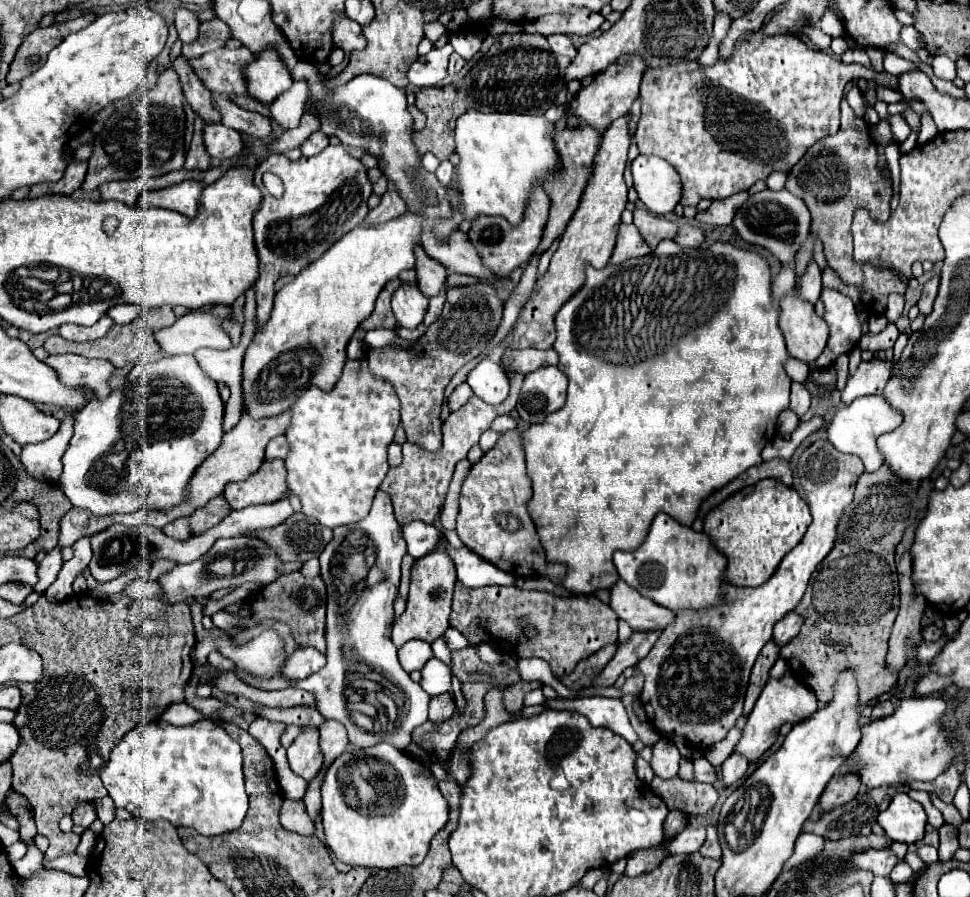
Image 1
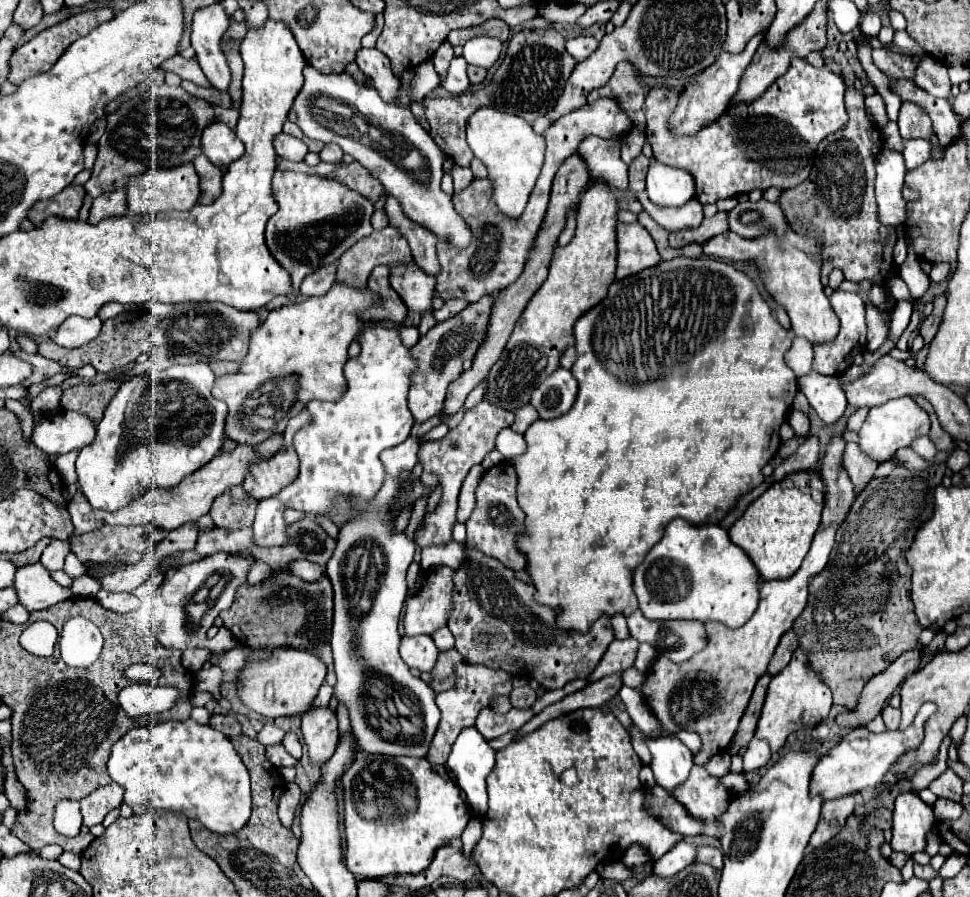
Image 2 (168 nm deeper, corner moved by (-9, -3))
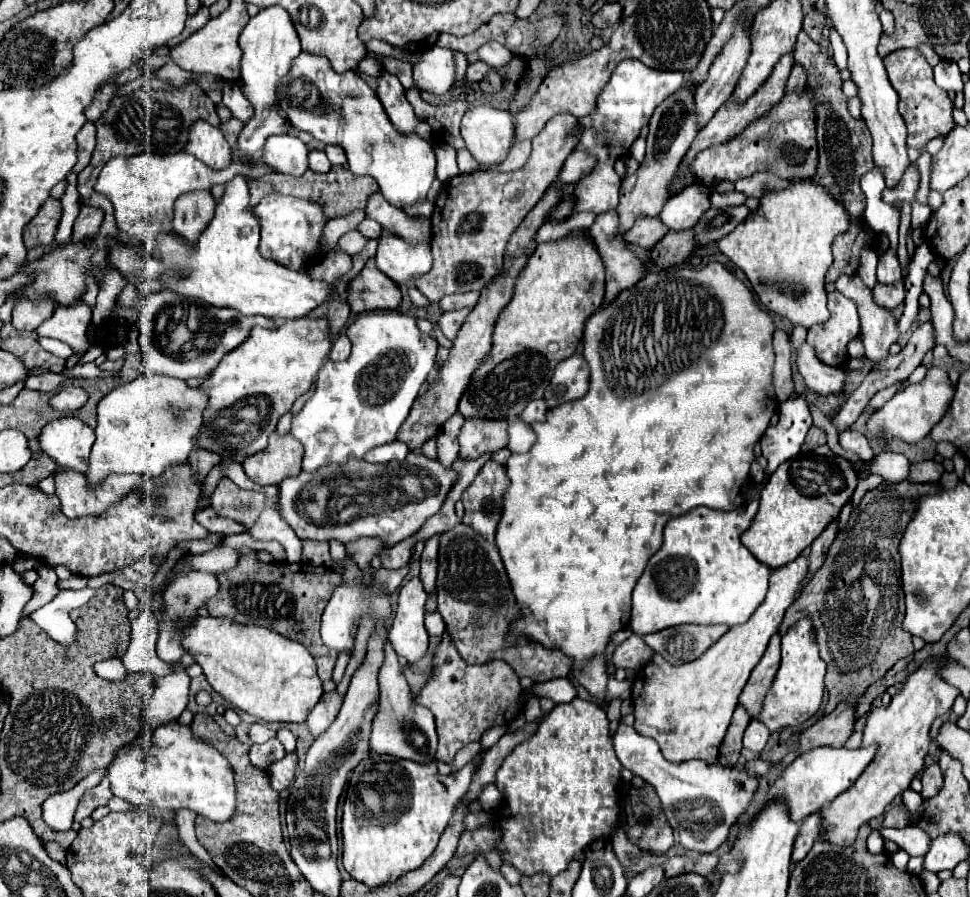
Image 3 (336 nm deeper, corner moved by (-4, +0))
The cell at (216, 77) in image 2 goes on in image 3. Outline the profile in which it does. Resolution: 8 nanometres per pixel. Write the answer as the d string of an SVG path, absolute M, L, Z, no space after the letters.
M223 81L223 103L231 109L233 117L237 117L239 121L245 121L245 117L249 117L249 113L253 113L253 107L245 99L245 95L241 93L237 83Z

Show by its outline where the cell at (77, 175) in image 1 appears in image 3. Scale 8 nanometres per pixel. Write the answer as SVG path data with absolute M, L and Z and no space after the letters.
M49 197L49 201L45 201L45 205L39 209L39 213L33 217L33 221L29 221L29 225L25 227L25 245L27 249L45 243L51 245L59 227L63 215L63 205L61 199Z

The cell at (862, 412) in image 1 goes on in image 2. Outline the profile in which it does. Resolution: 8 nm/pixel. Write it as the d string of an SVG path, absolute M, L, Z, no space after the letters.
M908 396L894 398L886 404L870 408L870 414L868 414L862 430L858 432L858 436L860 436L858 444L874 460L886 462L886 460L890 460L890 456L896 454L898 448L910 446L912 440L916 440L918 436L926 436L930 432L930 424L932 422L930 422L928 412L922 406L918 406L912 398L908 398Z

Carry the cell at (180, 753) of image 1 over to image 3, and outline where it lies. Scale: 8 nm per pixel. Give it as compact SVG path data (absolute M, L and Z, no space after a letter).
M169 721L155 729L151 739L137 737L115 751L107 777L113 795L135 807L191 809L215 823L225 823L235 815L237 789L229 761L209 741L193 733L191 725Z

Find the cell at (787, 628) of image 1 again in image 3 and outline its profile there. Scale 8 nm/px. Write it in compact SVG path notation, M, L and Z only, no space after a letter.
M775 633L769 641L769 647L767 647L763 659L753 669L753 673L739 697L739 703L745 703L745 709L749 711L751 717L757 717L757 713L761 711L761 701L779 669L779 651L781 651L781 635Z

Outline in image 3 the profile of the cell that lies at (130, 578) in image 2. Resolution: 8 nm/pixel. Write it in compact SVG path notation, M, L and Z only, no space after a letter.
M73 575L71 579L61 581L59 585L61 585L61 589L83 589L83 587L87 587L87 583L89 583L89 577L83 577L83 575Z

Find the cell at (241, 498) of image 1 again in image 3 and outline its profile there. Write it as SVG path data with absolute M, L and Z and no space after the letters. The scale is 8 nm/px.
M289 435L269 437L269 445L251 457L245 457L243 469L247 477L259 485L279 485L287 477L301 473L301 443Z

